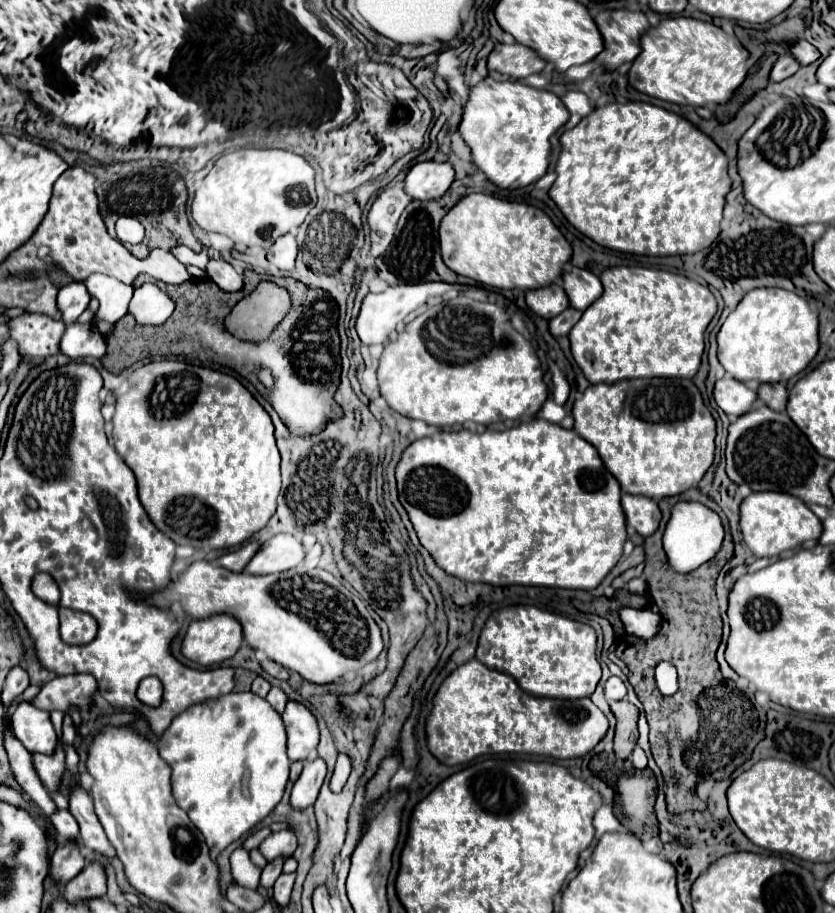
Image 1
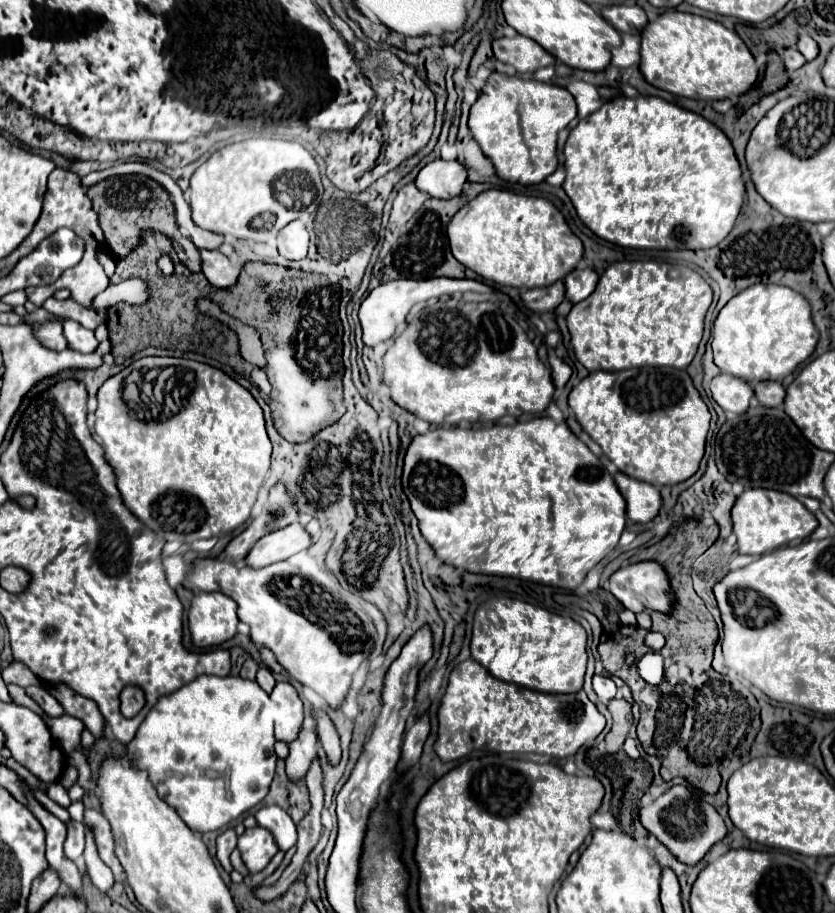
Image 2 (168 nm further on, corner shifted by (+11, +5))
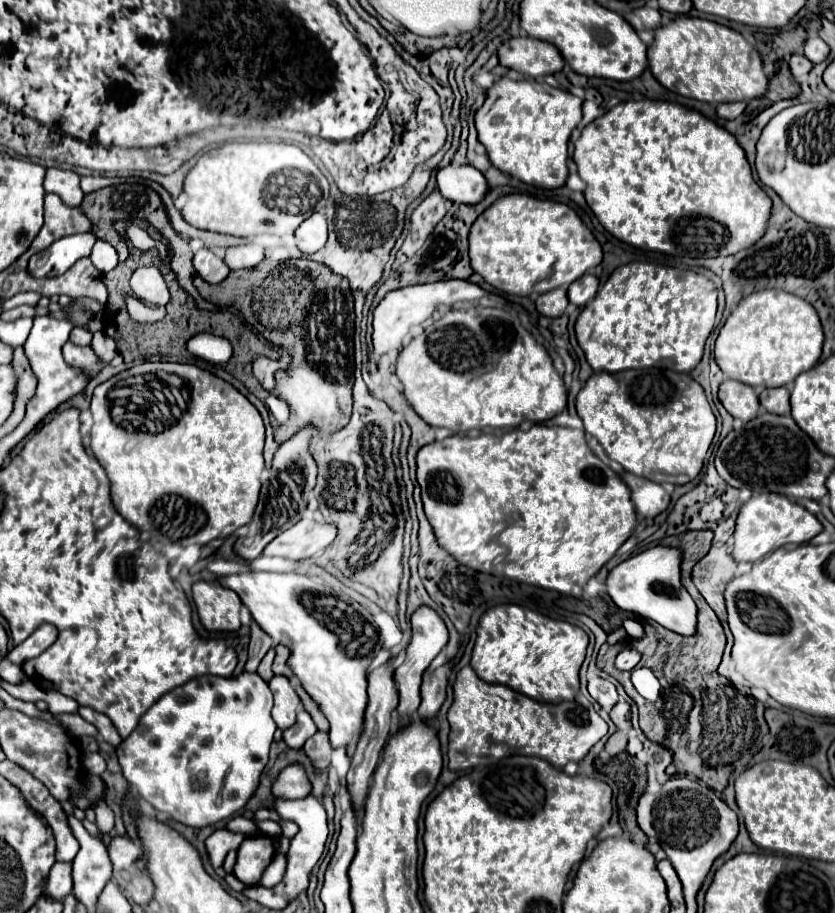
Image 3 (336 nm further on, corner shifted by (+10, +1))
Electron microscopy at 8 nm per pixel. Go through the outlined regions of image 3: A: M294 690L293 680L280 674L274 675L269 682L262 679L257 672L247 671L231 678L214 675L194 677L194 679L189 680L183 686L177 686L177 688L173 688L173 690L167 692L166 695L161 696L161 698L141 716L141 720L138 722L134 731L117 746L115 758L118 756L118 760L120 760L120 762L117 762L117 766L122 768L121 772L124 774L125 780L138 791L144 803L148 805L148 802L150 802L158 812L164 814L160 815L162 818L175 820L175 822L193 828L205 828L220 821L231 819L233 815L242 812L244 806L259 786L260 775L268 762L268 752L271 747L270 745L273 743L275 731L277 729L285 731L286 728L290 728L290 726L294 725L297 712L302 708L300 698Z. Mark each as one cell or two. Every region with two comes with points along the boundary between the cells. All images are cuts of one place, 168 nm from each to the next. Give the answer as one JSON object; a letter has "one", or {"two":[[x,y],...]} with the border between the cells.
{"A":{"two":[[269,682],[269,688],[272,693],[270,715],[277,728]]}}

